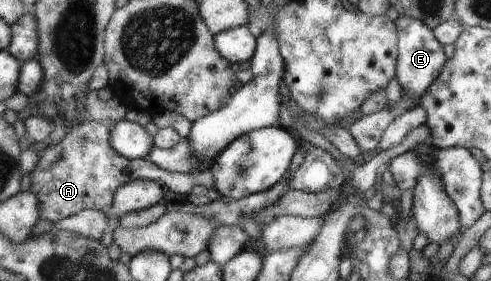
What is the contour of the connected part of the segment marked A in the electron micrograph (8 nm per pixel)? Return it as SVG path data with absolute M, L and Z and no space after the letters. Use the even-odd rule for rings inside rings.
M94 120L85 121L83 125L69 129L66 137L63 137L57 145L53 144L44 149L29 177L31 177L29 191L33 195L40 195L38 217L53 223L86 210L101 211L108 218L117 189L131 181L153 181L179 194L191 194L195 186L203 186L210 191L215 187L215 179L210 168L203 172L171 172L161 169L159 165L147 159L129 160L119 155L111 147L110 127Z

